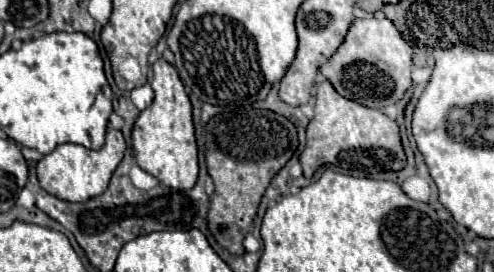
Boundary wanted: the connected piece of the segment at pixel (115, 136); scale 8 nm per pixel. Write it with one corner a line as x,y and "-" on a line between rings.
119,130
107,132
105,146
99,152
89,150
79,144
61,144
51,154
43,156
37,162
39,184
45,192
49,192
61,200
67,200
67,202
85,202
89,198
95,198
97,194
103,194
107,190
109,178
111,178
113,170
117,168
117,164
121,162
125,148
127,148
127,144

